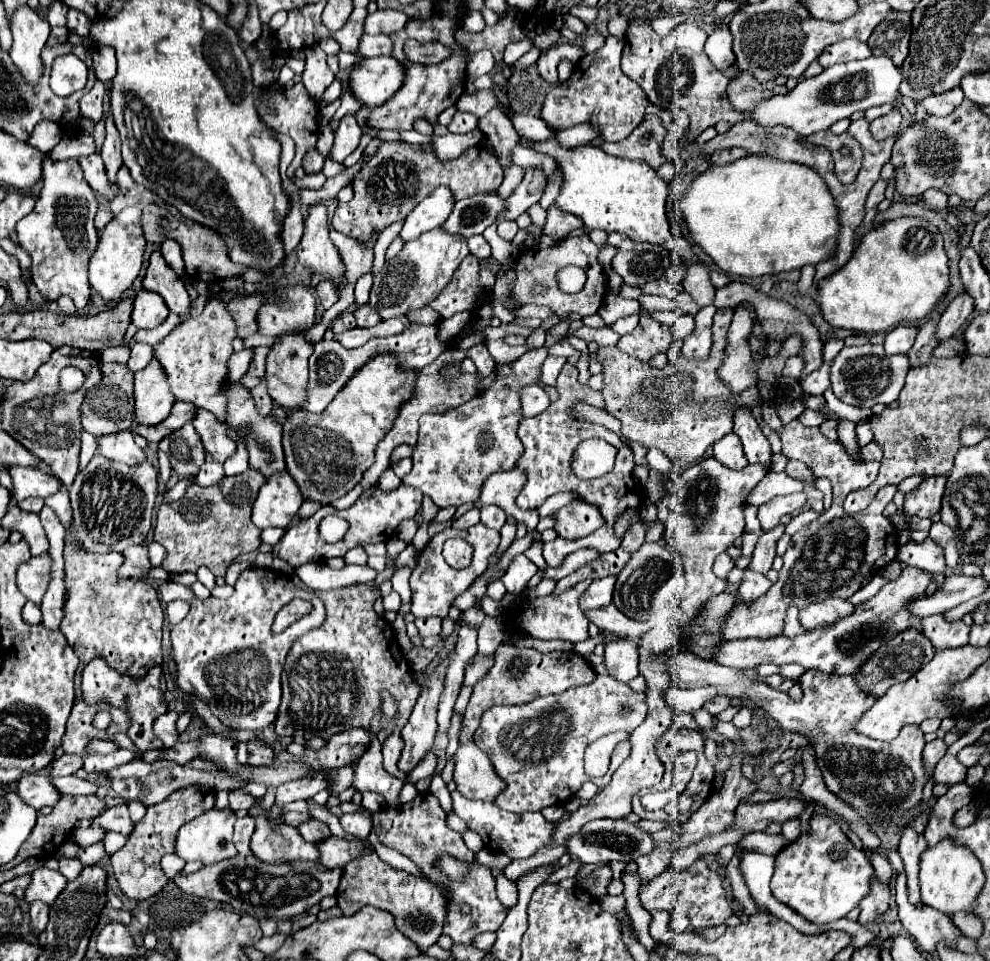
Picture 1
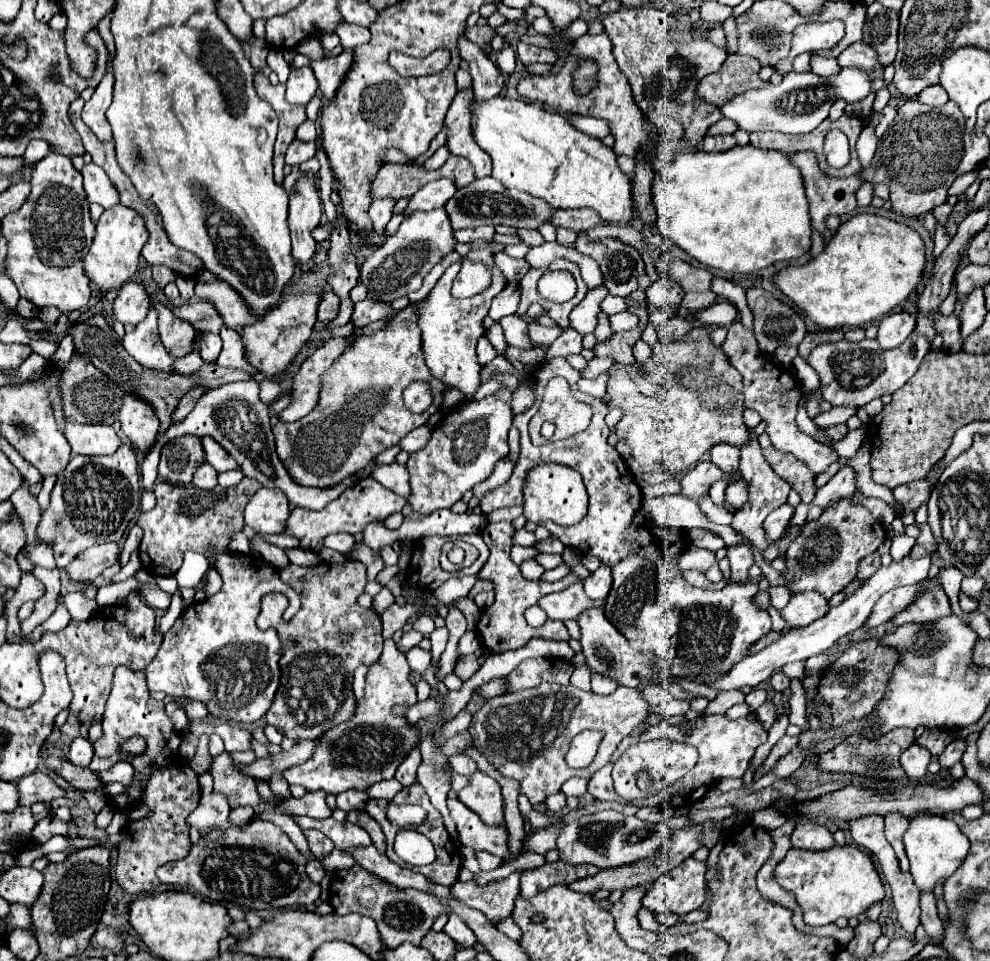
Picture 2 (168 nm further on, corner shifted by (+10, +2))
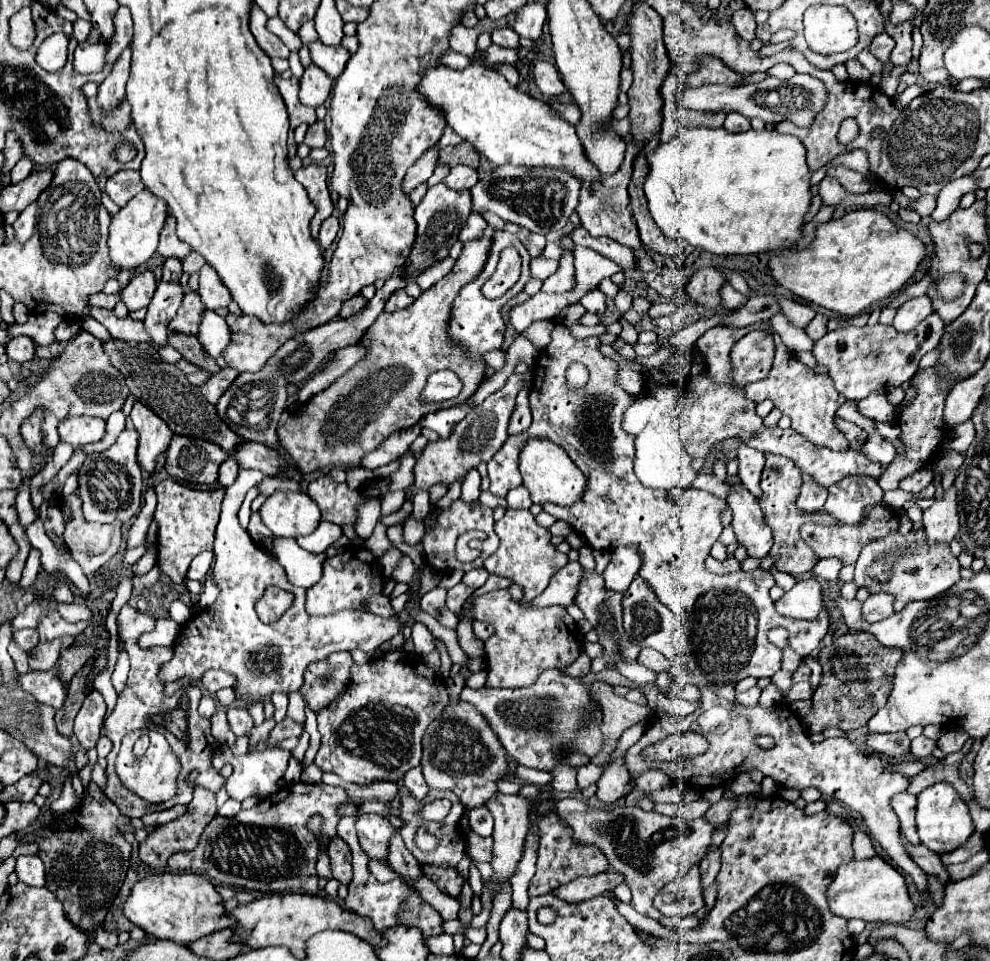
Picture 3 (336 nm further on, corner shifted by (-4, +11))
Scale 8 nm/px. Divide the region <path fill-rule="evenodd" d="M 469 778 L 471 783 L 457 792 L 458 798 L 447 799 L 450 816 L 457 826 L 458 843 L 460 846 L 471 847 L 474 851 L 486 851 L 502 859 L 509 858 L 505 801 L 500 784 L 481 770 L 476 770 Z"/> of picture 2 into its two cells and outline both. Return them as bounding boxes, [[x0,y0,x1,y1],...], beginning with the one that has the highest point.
[[457,770,505,826],[447,798,509,859]]

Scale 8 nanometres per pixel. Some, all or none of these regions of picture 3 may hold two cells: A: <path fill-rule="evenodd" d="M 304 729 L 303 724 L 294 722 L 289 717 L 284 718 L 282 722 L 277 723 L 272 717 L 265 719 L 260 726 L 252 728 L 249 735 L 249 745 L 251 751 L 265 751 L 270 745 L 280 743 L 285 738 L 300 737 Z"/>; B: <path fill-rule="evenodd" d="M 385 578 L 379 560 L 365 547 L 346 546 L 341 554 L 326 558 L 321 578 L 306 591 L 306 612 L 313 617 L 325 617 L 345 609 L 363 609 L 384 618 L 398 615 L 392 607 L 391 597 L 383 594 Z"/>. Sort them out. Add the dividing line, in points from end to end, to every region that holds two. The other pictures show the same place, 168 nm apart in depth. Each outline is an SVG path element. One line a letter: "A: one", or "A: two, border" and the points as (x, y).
A: two, border (276, 722), (268, 737), (251, 747)
B: one

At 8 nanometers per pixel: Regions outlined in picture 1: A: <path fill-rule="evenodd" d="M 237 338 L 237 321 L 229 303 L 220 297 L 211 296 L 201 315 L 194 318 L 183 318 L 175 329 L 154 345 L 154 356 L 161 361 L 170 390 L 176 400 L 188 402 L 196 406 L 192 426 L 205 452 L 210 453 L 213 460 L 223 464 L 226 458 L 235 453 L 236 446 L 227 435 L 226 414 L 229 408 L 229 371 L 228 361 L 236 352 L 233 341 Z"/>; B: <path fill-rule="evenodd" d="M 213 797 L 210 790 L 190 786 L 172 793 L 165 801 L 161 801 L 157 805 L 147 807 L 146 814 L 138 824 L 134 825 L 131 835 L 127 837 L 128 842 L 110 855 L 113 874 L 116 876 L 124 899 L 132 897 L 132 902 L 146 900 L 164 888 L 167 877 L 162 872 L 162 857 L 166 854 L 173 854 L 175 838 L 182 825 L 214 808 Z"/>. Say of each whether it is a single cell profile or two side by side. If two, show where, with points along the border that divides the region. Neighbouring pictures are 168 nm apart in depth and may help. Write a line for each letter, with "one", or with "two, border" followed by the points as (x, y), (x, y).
A: two, border (196, 407), (206, 408), (219, 423), (225, 425)
B: one

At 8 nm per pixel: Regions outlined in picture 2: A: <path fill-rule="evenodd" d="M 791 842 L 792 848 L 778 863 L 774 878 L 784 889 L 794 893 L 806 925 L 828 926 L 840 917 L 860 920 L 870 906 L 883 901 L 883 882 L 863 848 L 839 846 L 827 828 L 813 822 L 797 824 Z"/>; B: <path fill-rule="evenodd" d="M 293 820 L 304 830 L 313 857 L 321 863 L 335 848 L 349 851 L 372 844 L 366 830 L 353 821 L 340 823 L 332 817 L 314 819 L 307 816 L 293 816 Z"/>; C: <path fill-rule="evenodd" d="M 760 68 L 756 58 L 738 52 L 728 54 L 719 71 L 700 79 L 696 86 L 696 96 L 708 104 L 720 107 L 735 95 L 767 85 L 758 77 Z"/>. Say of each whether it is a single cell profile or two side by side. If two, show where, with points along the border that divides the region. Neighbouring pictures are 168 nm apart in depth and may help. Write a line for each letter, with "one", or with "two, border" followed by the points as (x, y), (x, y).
A: two, border (836, 843), (826, 850), (806, 850), (804, 848), (792, 847)
B: two, border (304, 830), (307, 828), (319, 830), (332, 843), (334, 848)
C: one

